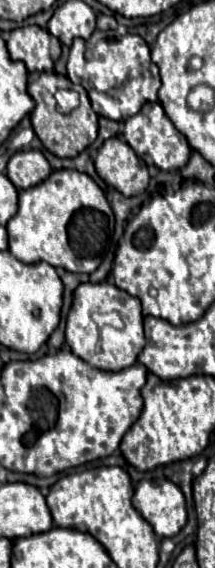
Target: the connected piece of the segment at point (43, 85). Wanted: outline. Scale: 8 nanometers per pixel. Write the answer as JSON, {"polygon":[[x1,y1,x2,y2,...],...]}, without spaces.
{"polygon":[[55,71,42,72,37,75,30,84,28,84,28,94,32,96,32,100,36,102,36,108,32,110,32,128,36,132,36,136,42,140,42,144,56,156,66,158,66,156,78,156,86,146,90,146,96,140,98,134,98,116,90,106,90,100,86,96,86,90,76,86,76,90,80,92,80,106,78,110,72,110,72,114,64,116,56,110,56,100,54,100,54,92,58,88,64,88,62,84,70,84,70,80,66,76,60,76]]}

